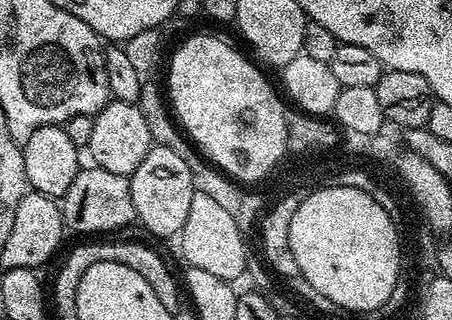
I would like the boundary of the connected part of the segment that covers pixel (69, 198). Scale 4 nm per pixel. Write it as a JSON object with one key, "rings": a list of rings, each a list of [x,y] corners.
{"rings":[[[95,165],[85,166],[76,172],[70,189],[59,200],[64,214],[64,226],[69,232],[81,231],[84,237],[100,237],[103,231],[116,231],[136,219],[134,197],[130,197],[129,176],[110,173]]]}

